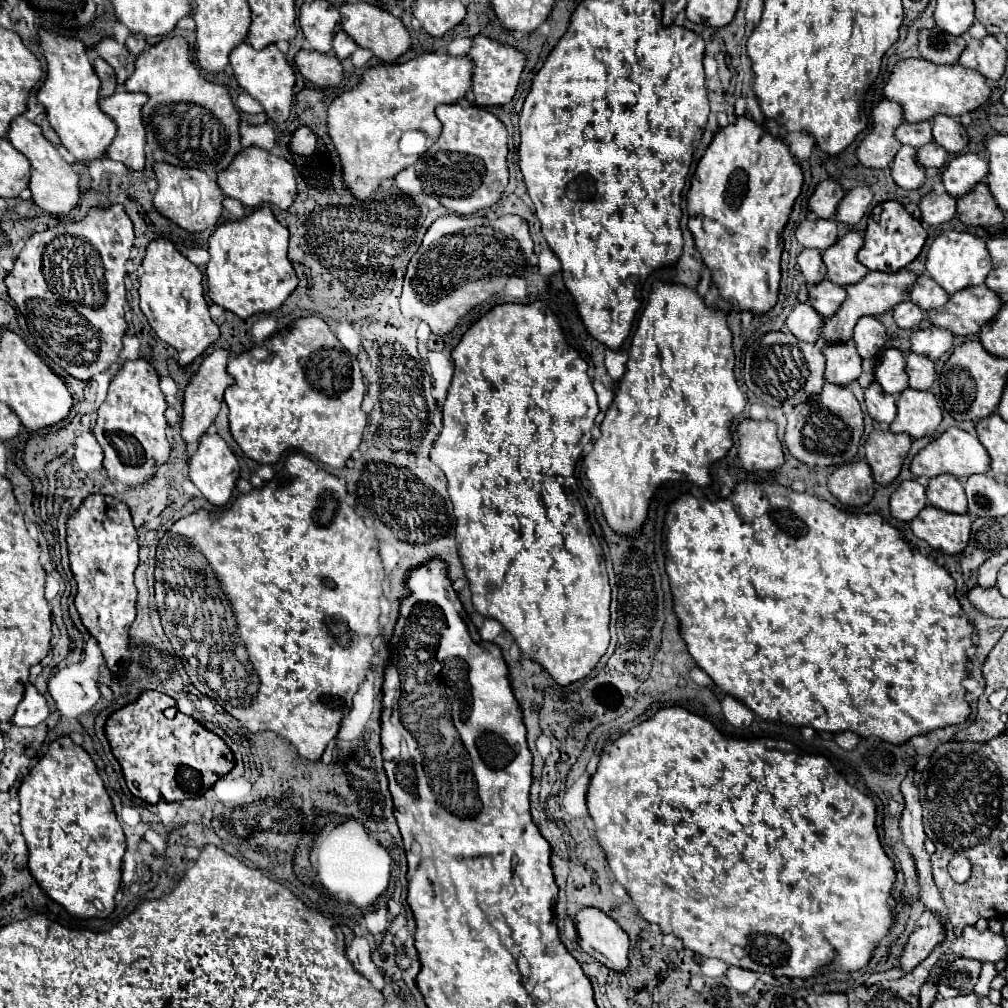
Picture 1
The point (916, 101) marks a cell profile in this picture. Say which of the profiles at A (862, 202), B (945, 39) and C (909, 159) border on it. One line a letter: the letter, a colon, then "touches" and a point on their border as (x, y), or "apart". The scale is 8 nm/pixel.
A: apart
B: touches (936, 62)
C: apart

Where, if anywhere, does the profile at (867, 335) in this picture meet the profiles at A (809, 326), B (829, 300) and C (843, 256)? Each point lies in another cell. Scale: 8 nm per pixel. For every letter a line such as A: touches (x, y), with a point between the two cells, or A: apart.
A: apart
B: apart
C: apart

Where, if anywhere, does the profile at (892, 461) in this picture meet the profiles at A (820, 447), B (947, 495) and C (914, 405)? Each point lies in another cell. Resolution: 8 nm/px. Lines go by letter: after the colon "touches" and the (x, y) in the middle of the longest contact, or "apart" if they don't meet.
A: touches (861, 442)
B: apart
C: touches (902, 433)

